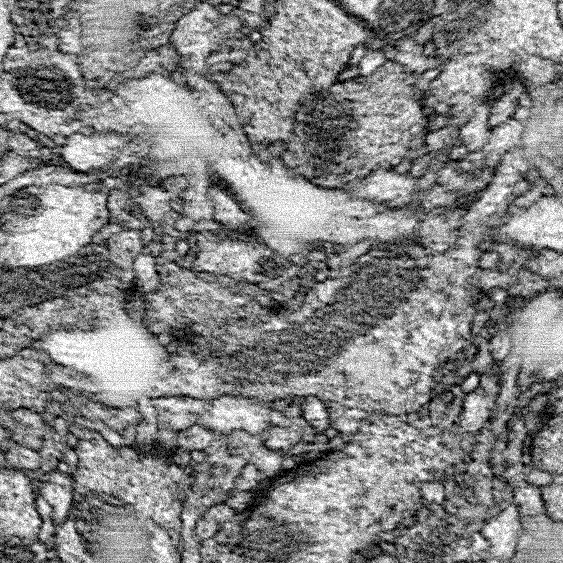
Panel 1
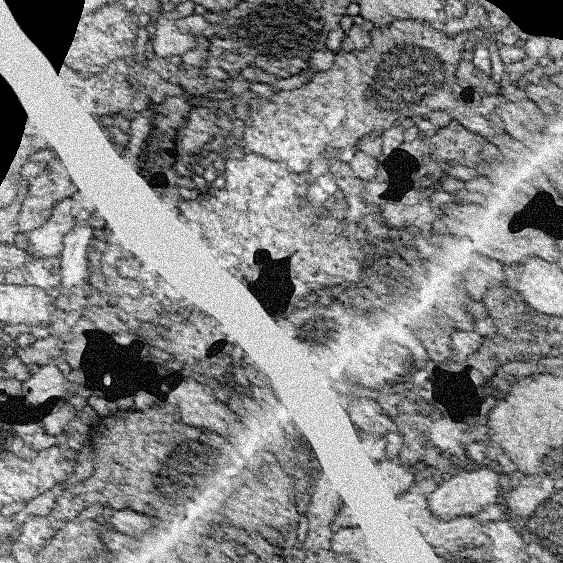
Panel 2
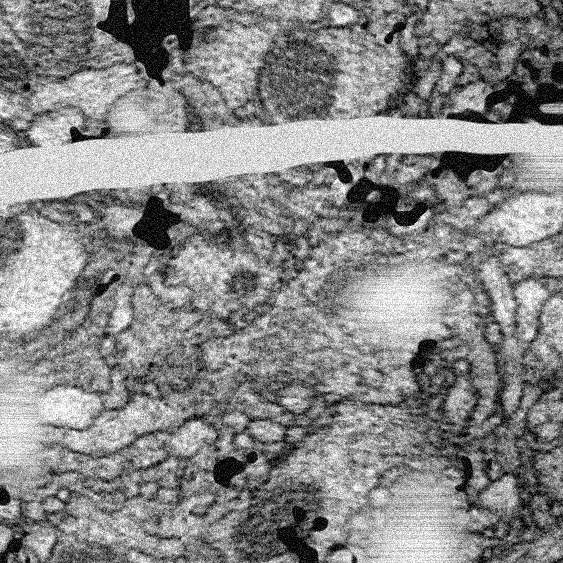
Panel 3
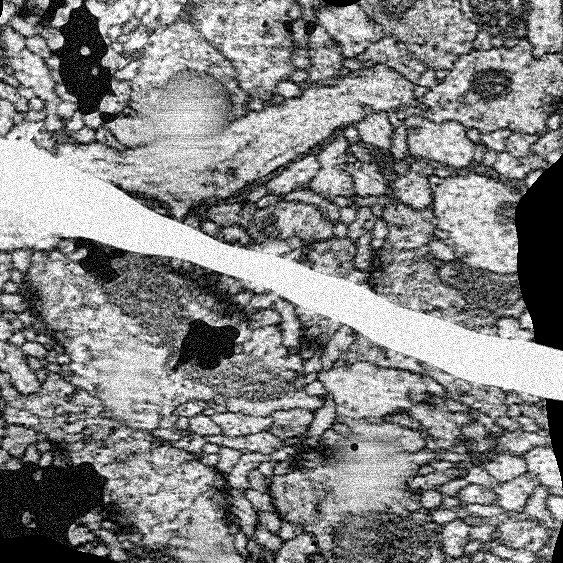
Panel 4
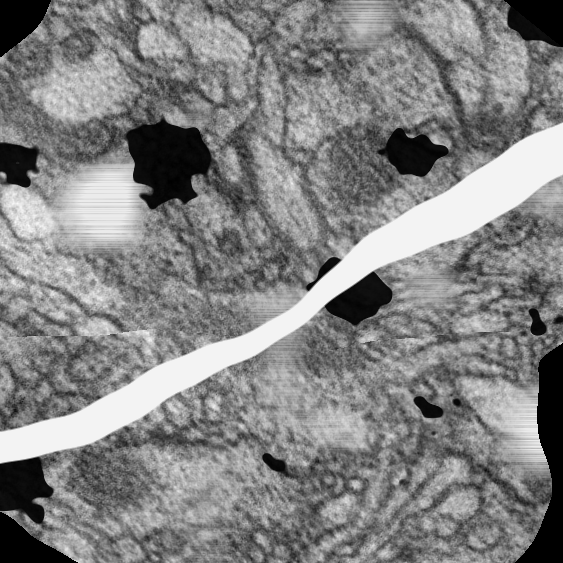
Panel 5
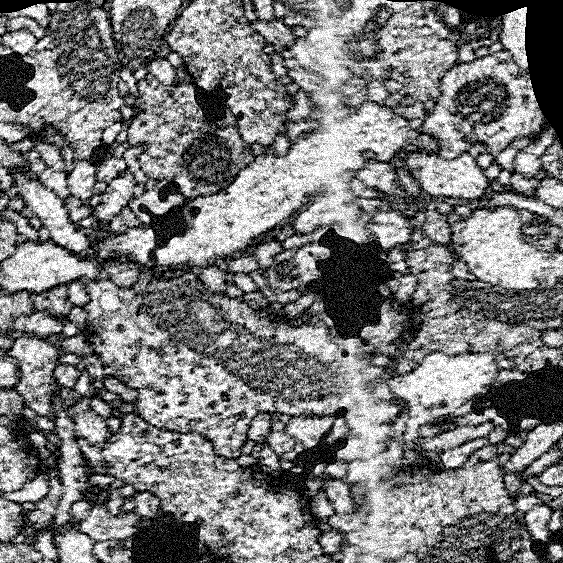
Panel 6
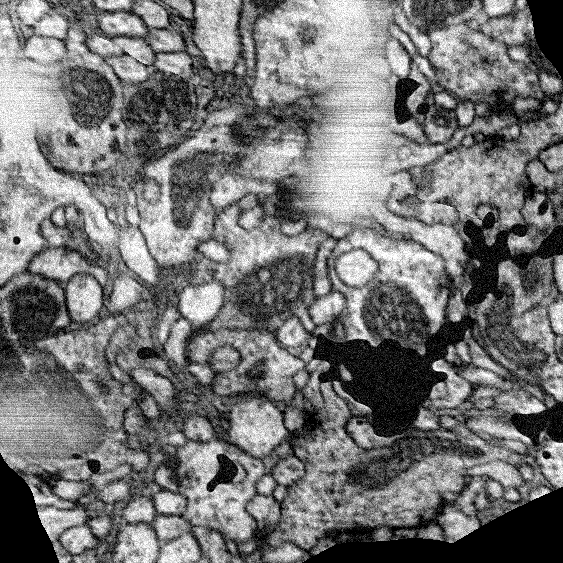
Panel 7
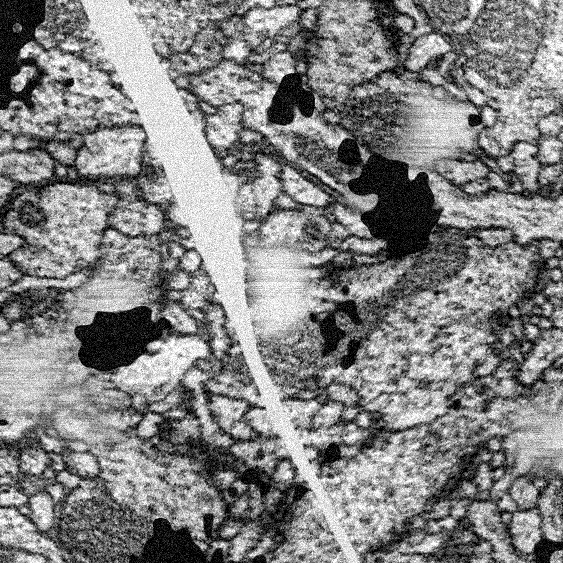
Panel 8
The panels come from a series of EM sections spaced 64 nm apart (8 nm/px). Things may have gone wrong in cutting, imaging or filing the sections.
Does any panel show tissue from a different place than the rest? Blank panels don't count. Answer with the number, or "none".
7

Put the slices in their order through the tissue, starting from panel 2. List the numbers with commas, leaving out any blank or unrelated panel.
2, 3, 5, 1, 6, 4, 8

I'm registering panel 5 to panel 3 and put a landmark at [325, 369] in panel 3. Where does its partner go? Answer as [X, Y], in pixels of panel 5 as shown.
[256, 400]

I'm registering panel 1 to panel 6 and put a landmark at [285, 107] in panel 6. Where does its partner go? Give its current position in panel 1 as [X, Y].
[246, 93]

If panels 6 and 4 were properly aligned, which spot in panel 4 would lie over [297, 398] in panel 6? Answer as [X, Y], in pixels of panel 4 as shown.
[235, 394]

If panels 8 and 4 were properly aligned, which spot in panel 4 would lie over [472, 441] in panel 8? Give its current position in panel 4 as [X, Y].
[63, 438]

